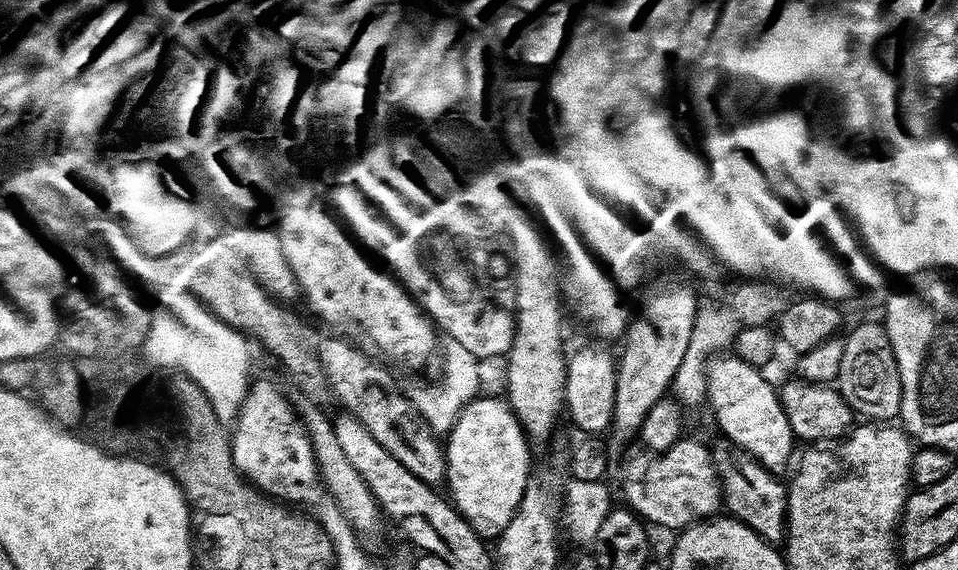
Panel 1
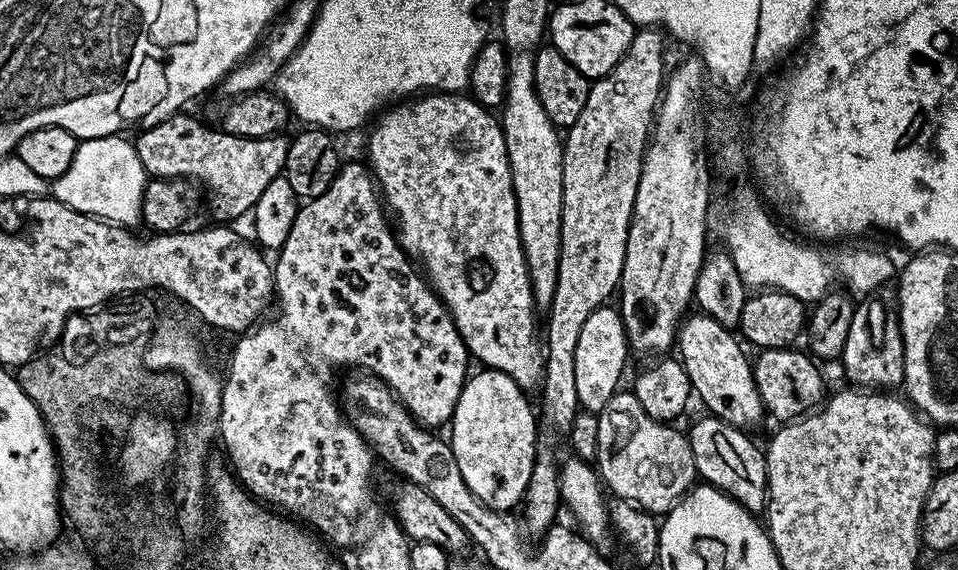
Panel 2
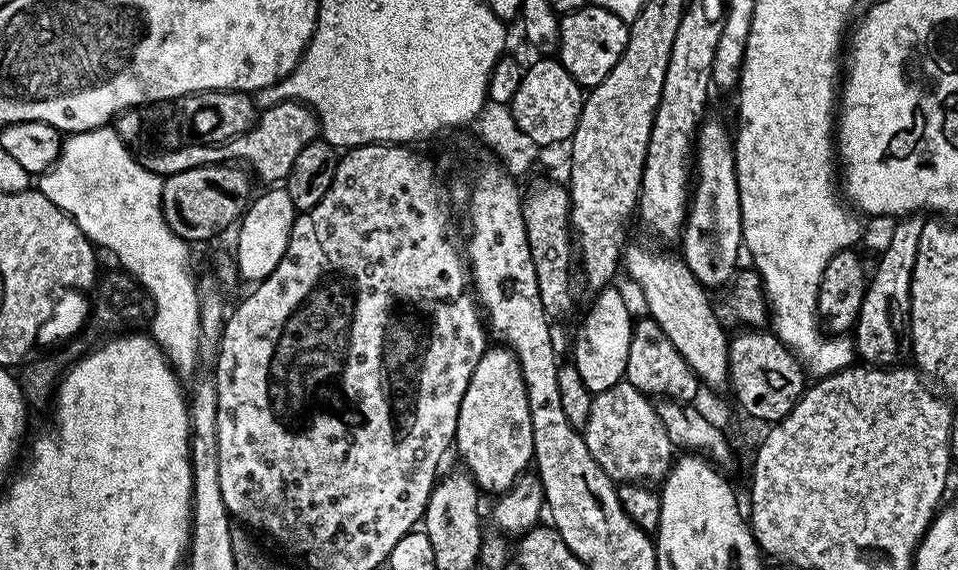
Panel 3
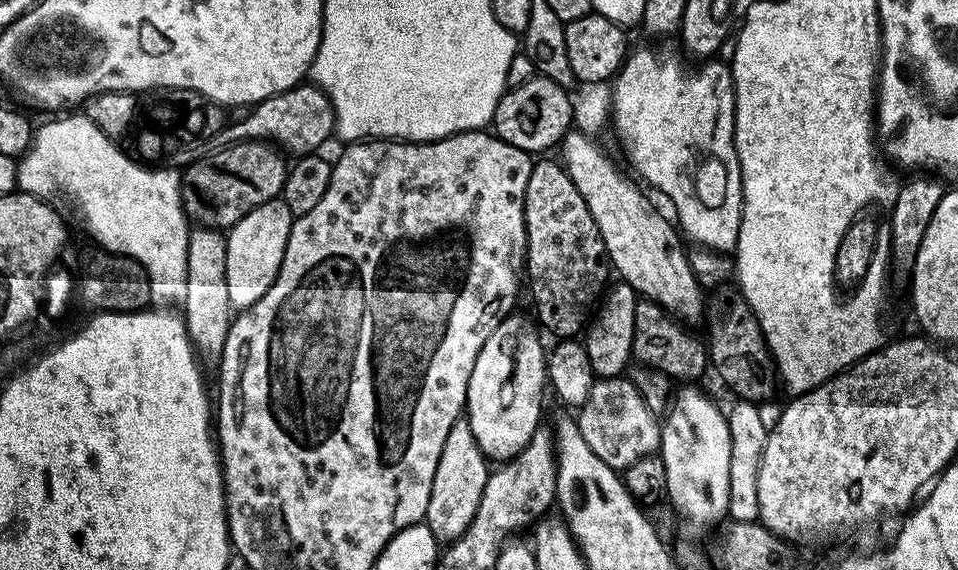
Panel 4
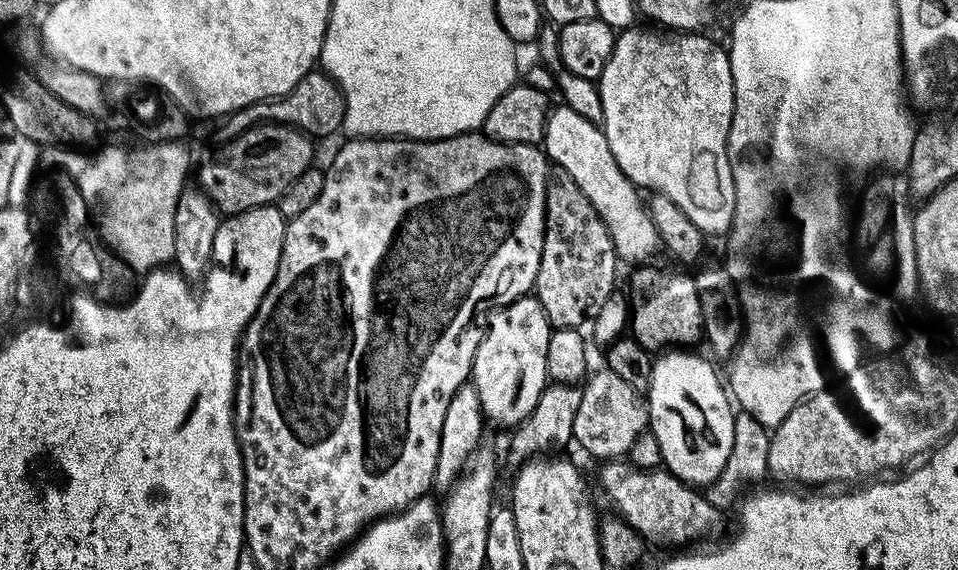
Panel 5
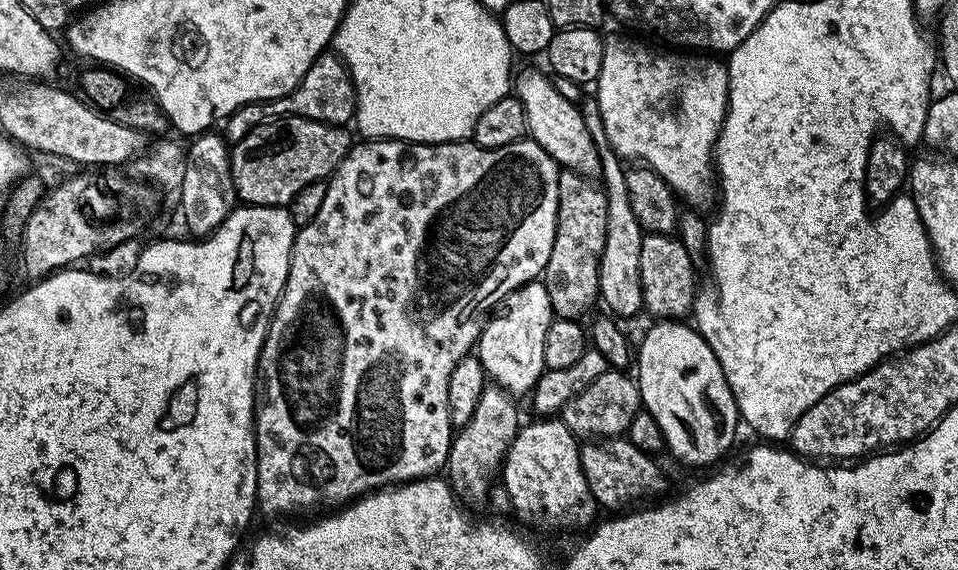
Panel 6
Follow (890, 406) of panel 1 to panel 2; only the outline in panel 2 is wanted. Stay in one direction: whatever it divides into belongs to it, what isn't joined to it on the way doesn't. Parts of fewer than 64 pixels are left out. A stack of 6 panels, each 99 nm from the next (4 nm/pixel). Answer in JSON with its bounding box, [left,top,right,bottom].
[842,286,904,390]

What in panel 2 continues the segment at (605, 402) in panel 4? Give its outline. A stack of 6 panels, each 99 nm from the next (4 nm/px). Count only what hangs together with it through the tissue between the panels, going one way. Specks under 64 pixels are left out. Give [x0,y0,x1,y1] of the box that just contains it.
[595,390,697,514]

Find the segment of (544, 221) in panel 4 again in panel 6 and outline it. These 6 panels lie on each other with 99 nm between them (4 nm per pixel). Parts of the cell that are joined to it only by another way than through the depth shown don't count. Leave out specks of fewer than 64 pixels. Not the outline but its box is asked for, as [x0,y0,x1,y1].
[542,171,606,320]

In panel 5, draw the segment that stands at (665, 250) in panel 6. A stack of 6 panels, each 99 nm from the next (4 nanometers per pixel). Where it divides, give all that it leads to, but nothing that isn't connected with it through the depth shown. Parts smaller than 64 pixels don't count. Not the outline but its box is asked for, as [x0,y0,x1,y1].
[630,262,702,354]

